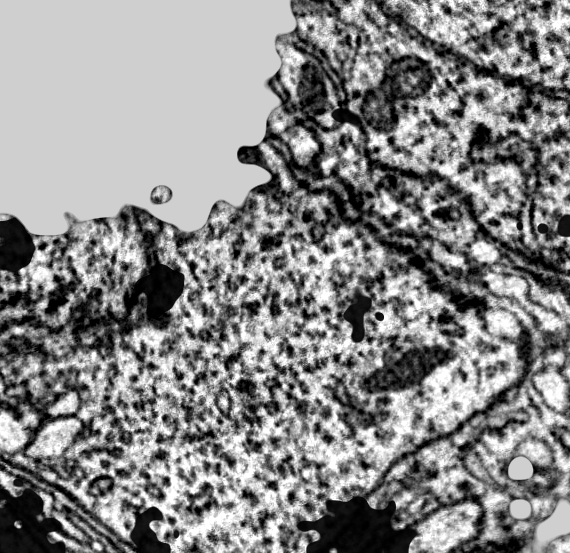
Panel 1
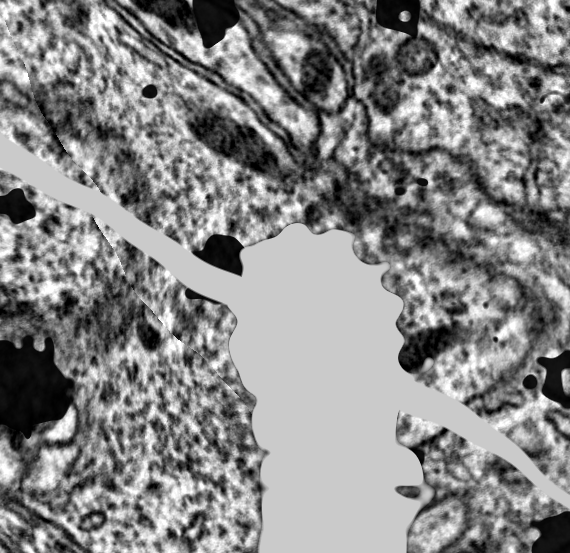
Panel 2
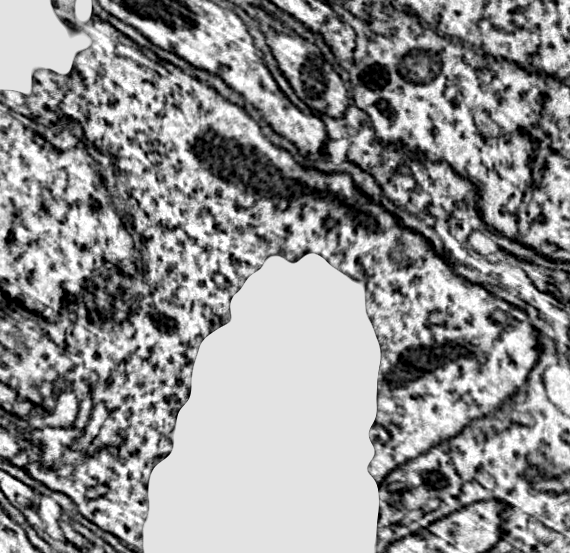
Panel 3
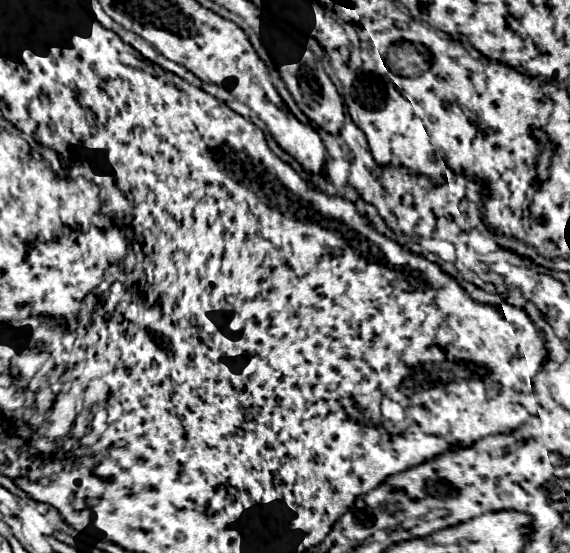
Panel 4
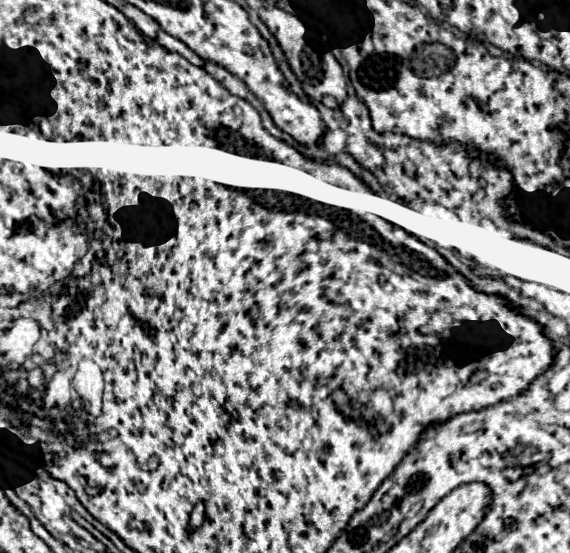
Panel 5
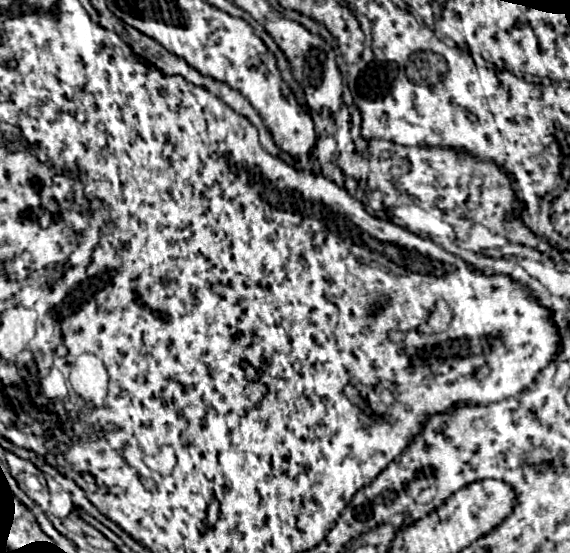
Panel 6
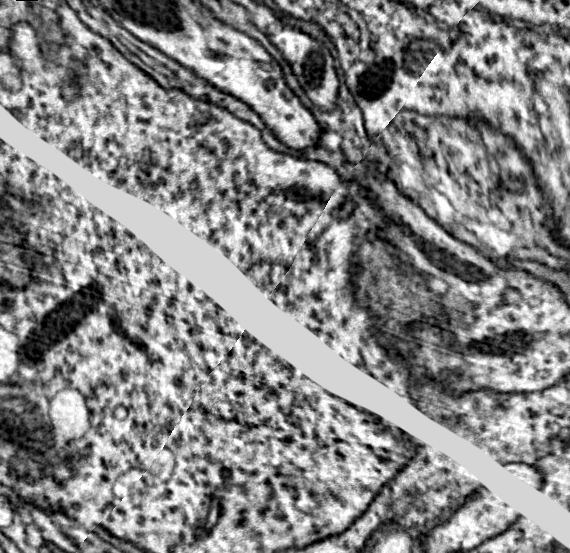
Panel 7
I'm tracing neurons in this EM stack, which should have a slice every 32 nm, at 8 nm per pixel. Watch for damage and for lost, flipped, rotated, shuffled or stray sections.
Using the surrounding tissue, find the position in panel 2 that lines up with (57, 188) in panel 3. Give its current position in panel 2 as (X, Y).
(61, 214)

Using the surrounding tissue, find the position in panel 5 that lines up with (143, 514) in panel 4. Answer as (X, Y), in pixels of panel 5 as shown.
(137, 513)

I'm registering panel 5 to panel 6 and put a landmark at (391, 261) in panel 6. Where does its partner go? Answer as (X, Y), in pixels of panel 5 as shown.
(399, 261)

